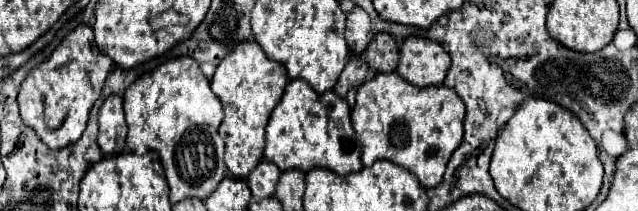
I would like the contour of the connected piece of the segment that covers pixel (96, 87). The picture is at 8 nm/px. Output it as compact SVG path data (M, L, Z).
M78 25L54 49L54 53L34 67L20 85L18 105L22 121L36 131L36 135L50 149L64 149L76 143L86 127L88 113L100 97L106 75L112 69L112 59L100 53L94 43L94 33L88 25Z

